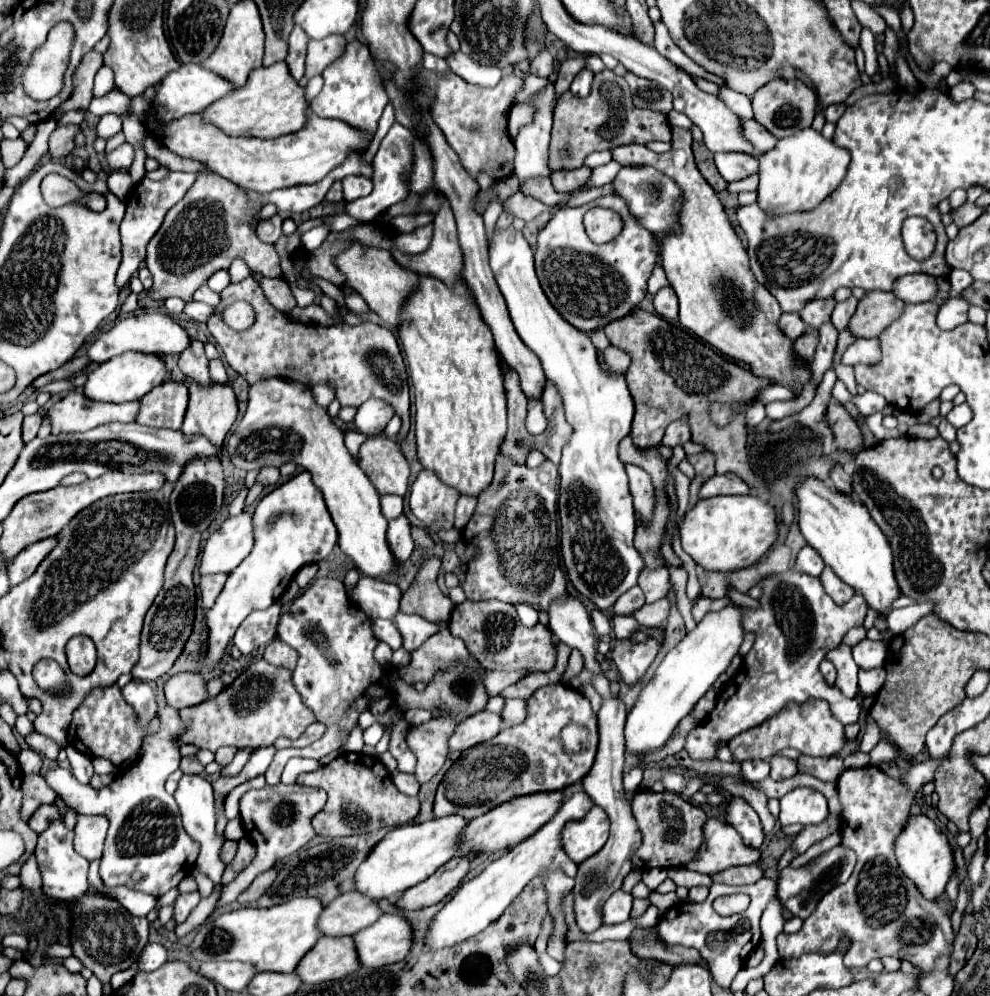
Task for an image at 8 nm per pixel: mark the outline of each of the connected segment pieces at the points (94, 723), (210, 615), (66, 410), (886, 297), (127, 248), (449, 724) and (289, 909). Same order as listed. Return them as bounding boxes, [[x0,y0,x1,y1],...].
[[68,686,158,766],[206,472,338,666],[48,392,140,434],[848,292,904,338],[116,172,194,286],[406,718,454,784],[190,896,322,972]]

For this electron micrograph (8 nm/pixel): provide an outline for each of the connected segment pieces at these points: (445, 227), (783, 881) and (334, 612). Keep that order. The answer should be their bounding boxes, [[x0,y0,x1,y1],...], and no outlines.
[[391,204,462,286],[778,846,856,920],[266,578,392,784]]

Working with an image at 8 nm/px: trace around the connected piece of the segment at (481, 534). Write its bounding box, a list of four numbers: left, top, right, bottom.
[462,454,566,610]

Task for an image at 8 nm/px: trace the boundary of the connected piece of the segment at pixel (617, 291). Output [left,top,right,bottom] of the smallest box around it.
[536,196,658,332]

